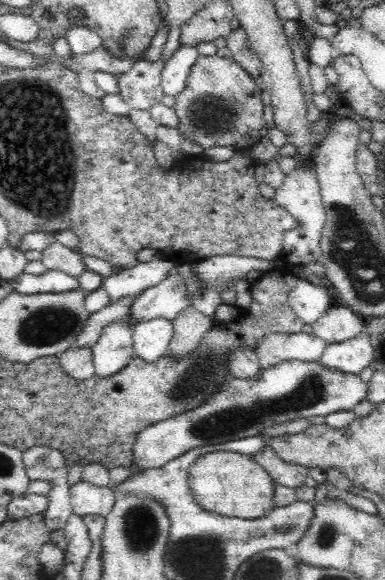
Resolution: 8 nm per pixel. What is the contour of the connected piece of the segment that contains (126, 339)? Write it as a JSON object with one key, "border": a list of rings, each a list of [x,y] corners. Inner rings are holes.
{"border":[[[128,320],[110,323],[92,346],[95,375],[100,378],[112,377],[124,369],[135,356],[133,353],[132,324]]]}

